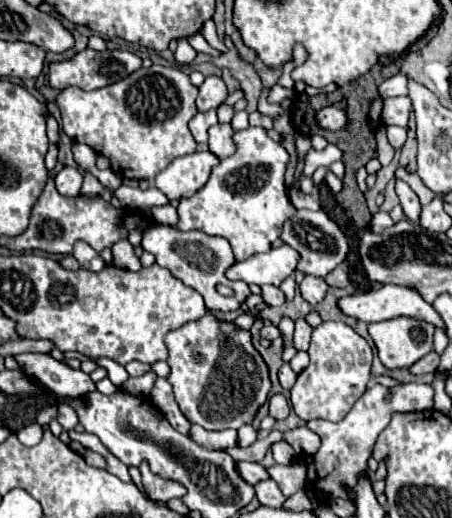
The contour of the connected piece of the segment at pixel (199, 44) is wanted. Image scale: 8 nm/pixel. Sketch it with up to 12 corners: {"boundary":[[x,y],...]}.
{"boundary":[[200,32],[188,38],[197,51],[219,56],[220,51],[213,49]]}

